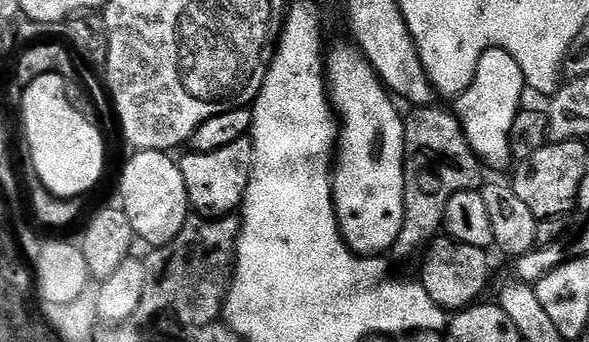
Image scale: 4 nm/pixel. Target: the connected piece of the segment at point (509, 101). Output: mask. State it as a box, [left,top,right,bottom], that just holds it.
[453,49,525,169]

